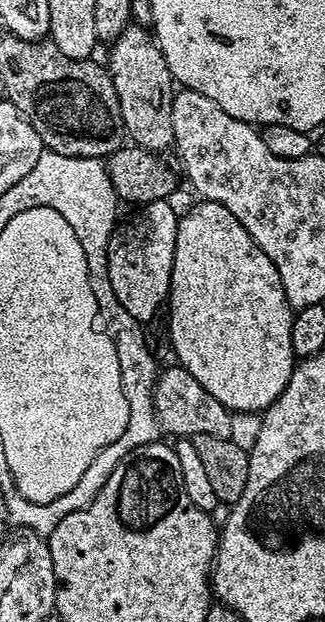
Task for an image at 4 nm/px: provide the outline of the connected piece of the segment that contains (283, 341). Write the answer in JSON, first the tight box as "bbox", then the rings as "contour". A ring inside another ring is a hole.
{"bbox":[168,200,296,412],"contour":[[[198,200],[198,203],[186,215],[183,213],[179,217],[168,308],[169,306],[170,331],[168,331],[168,337],[173,357],[178,357],[175,358],[177,365],[183,366],[209,394],[216,396],[216,400],[220,400],[220,404],[224,404],[227,410],[231,412],[240,410],[264,412],[278,399],[280,392],[284,392],[296,365],[296,359],[292,352],[292,320],[295,311],[292,309],[290,301],[284,296],[284,284],[280,280],[280,272],[276,272],[276,264],[272,264],[272,260],[268,260],[268,256],[252,240],[252,236],[248,236],[244,224],[240,224],[240,220],[236,220],[236,216],[232,216],[232,212],[228,212],[228,208],[215,202]]]}

